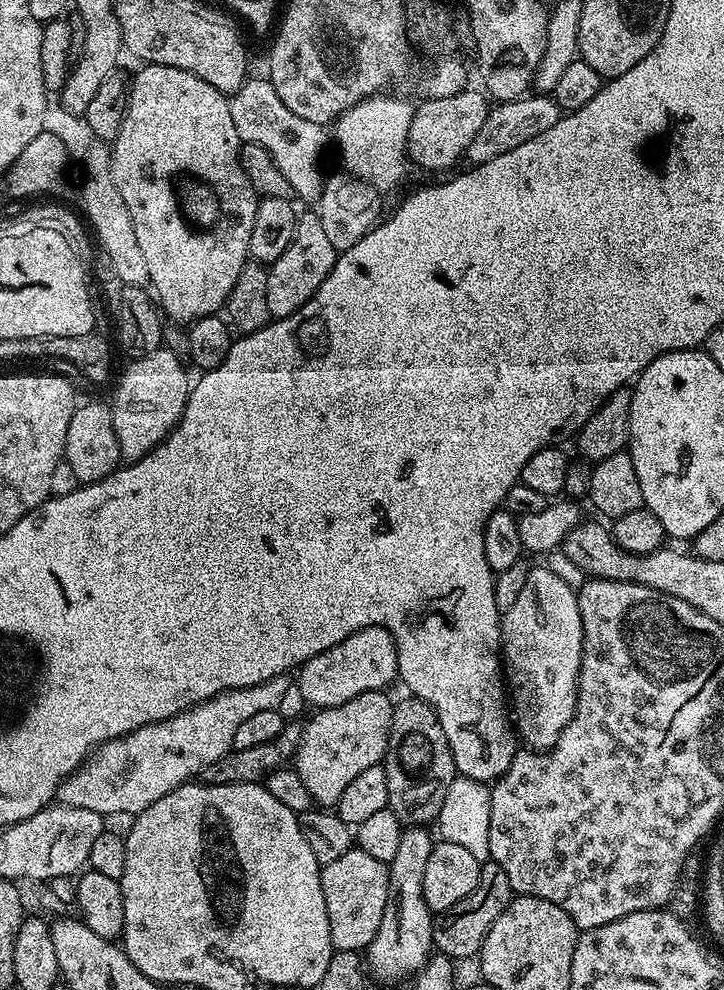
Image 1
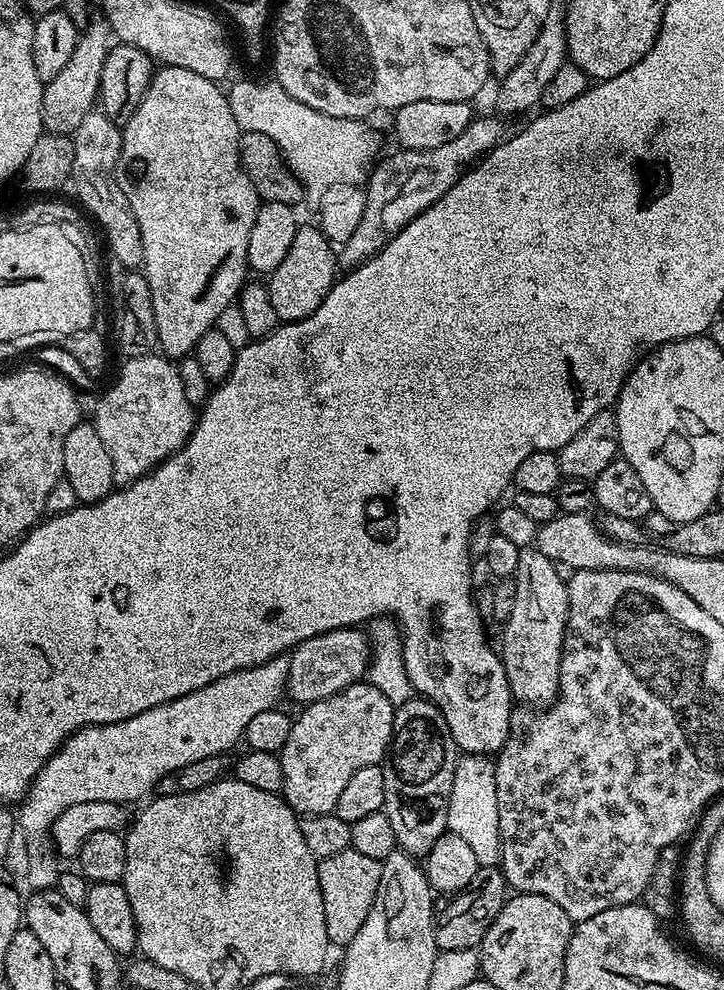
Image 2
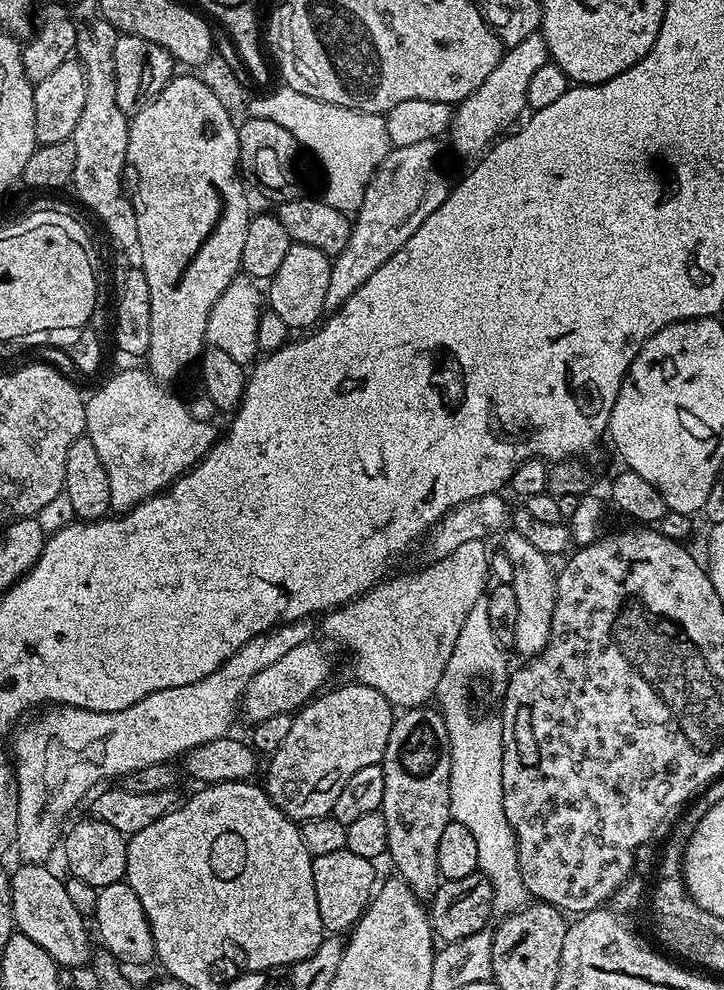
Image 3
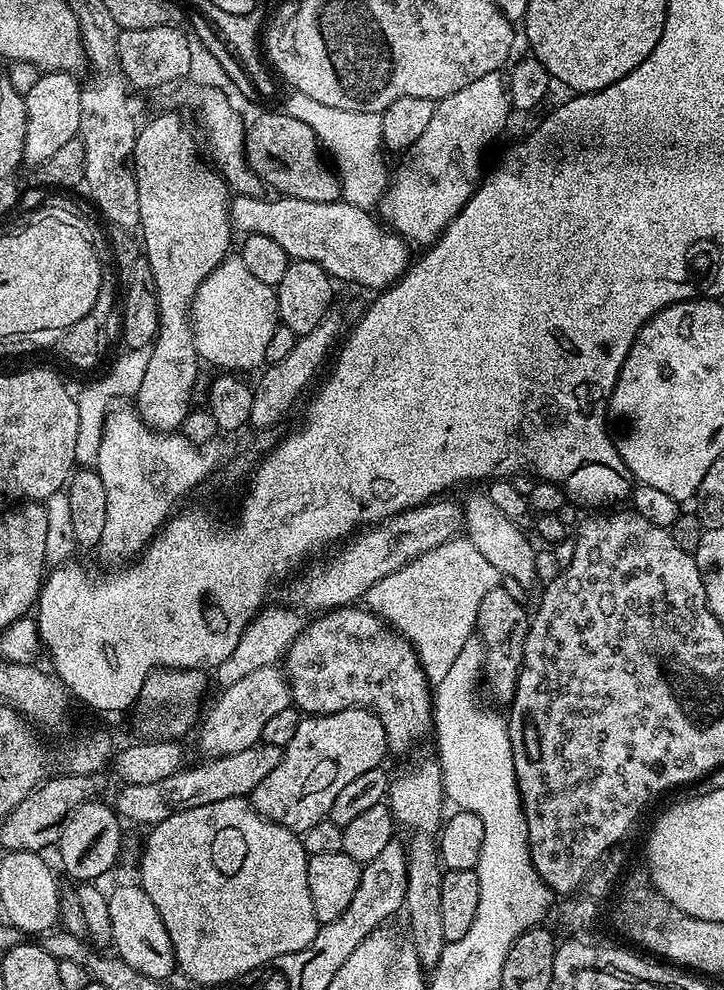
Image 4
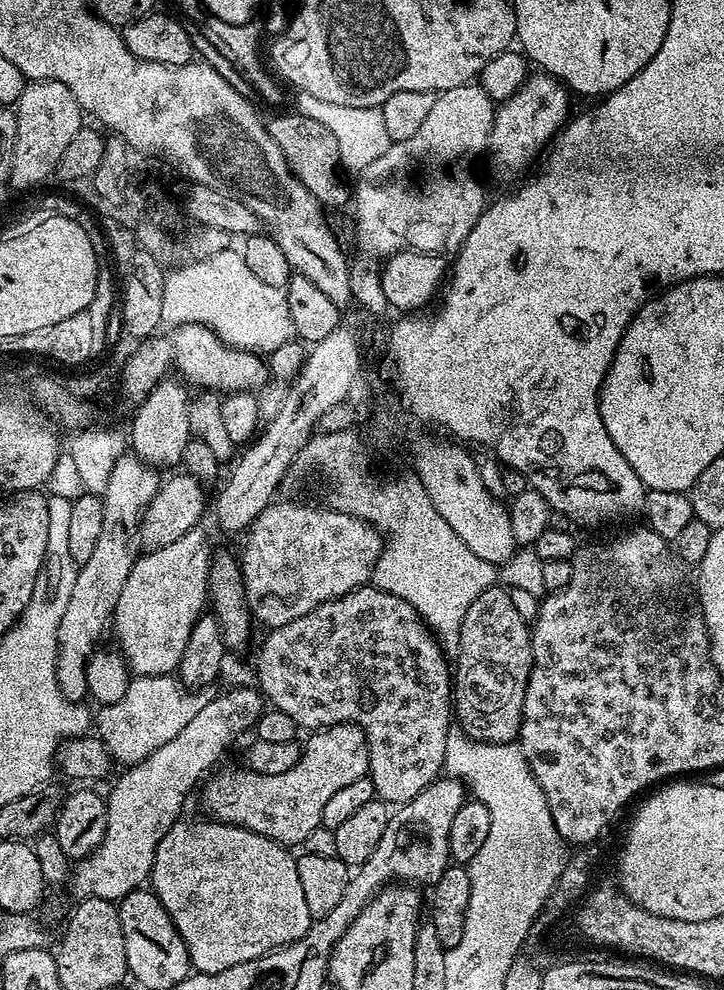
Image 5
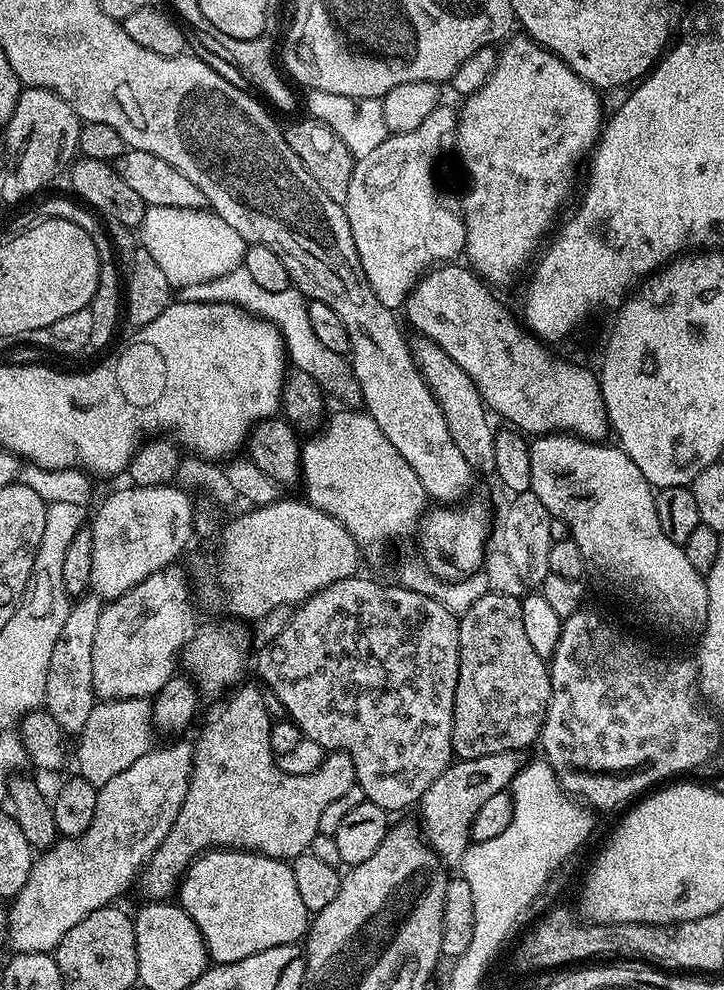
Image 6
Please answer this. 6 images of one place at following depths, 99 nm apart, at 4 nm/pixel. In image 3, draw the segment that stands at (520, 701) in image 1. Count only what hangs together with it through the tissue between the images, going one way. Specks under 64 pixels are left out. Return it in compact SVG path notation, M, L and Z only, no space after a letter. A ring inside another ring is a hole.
M508 530L503 533L503 540L502 552L513 563L514 576L511 585L518 598L518 618L516 623L511 625L510 632L517 650L524 655L524 658L531 658L544 649L550 638L550 622L554 618L558 573L550 566L548 556L542 554L542 550L536 549L535 546L530 546L530 542L522 538L522 534Z

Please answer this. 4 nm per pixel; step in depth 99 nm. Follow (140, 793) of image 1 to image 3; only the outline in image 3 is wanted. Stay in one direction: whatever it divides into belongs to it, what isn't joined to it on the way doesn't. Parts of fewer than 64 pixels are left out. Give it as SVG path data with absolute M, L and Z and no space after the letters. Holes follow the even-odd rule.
M311 619L284 622L270 629L269 632L250 638L250 642L246 642L246 646L242 646L227 662L218 666L214 674L206 674L206 678L198 682L190 682L186 686L148 690L143 693L145 696L141 700L136 700L125 708L113 707L106 712L52 706L44 710L49 712L41 711L39 713L41 716L33 724L26 725L24 729L21 727L15 733L16 741L12 744L12 752L16 755L14 779L18 790L18 830L14 848L15 851L20 851L19 859L25 864L44 864L47 856L52 852L52 847L55 844L57 847L61 839L60 819L84 795L87 797L105 782L115 781L117 778L130 775L132 771L154 766L155 763L175 761L191 751L194 746L202 746L206 742L214 742L218 738L229 735L231 728L228 727L232 724L232 715L237 715L240 701L244 699L246 686L254 678L254 674L259 674L262 670L266 670L266 666L278 662L278 658L294 650L294 646L302 646L313 639L314 624L312 623Z

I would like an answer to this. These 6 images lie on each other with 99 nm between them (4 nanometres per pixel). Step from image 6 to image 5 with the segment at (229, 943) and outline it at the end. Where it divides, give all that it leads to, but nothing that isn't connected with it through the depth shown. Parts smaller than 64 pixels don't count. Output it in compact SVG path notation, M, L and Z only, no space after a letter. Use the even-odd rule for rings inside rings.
M181 818L170 826L154 854L150 888L186 942L191 967L196 972L218 974L294 943L307 934L313 918L302 894L296 856L285 845L239 824L203 819Z

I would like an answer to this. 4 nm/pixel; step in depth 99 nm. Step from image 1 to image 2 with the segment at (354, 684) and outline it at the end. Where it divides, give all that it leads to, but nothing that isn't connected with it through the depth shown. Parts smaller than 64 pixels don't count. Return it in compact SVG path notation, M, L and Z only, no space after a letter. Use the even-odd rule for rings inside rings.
M357 627L339 628L306 638L306 642L292 649L288 661L287 695L293 696L300 706L307 706L346 690L351 684L361 683L370 663L370 645L367 635Z

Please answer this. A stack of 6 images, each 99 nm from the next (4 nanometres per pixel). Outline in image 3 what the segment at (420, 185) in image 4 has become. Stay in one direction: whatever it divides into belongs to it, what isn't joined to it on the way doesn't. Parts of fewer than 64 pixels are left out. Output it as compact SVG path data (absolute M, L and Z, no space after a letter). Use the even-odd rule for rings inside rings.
M533 34L522 42L511 45L501 55L498 66L490 70L490 78L486 78L486 82L482 82L482 86L478 86L474 94L455 105L450 129L453 146L462 155L475 157L483 153L501 133L511 129L525 115L528 108L526 89L530 86L530 78L534 78L538 66L549 63L549 60L548 47L543 35Z

